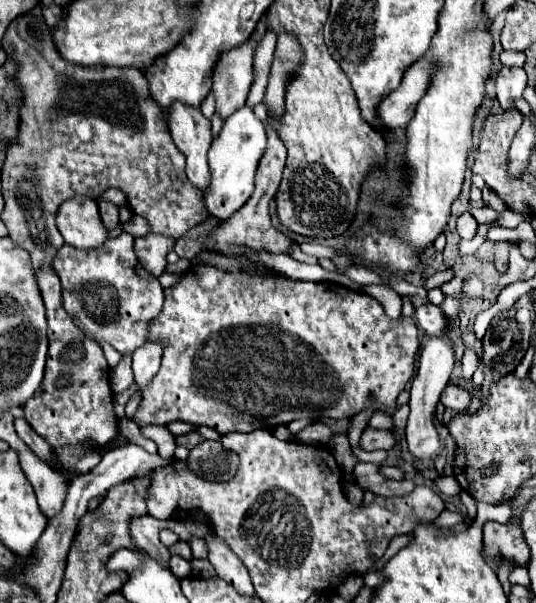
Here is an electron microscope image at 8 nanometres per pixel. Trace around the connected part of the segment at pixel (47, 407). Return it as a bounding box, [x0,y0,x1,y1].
[25,271,117,449]

